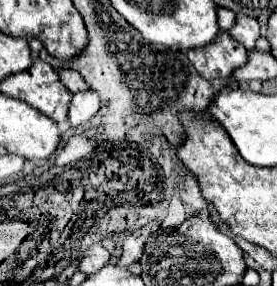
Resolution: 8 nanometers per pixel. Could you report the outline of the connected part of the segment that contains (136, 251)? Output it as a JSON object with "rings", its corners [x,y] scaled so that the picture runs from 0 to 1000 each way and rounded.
{"rings":[[[545,773],[545,780],[531,780],[523,794],[473,808],[473,815],[451,829],[451,850],[444,850],[437,899],[430,899],[422,927],[437,927],[437,934],[466,934],[473,920],[502,913],[509,892],[516,892],[516,864],[523,864],[531,829],[538,829],[538,822],[552,815],[552,801],[567,801],[574,787],[581,787],[574,773]]]}

